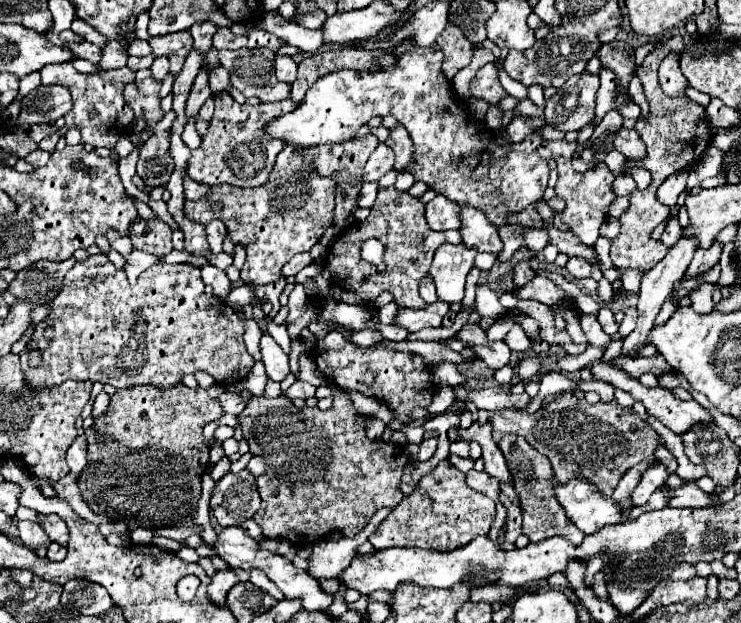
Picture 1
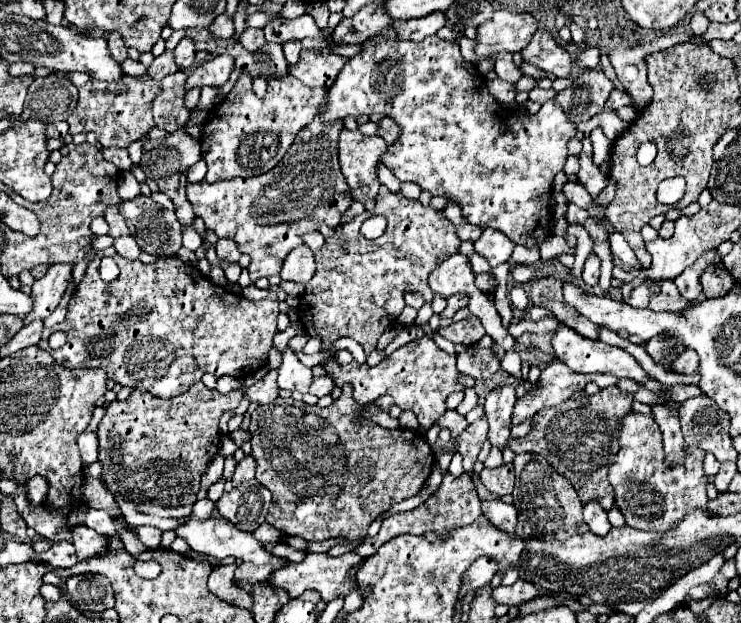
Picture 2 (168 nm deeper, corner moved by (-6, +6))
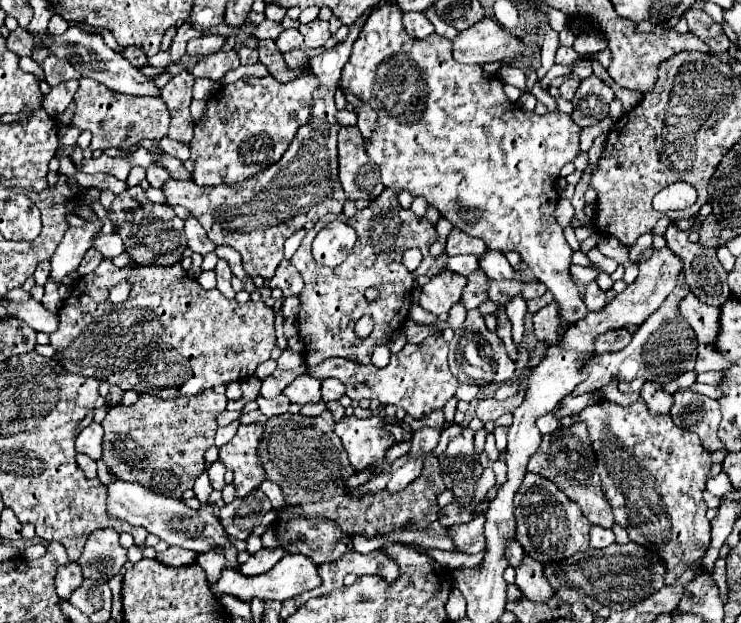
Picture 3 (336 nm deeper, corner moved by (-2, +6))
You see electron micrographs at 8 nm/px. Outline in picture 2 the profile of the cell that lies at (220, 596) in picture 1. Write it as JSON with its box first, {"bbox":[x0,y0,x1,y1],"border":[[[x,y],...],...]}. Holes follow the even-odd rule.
{"bbox":[235,563,271,583],"border":[[[241,563],[237,565],[235,569],[235,581],[239,583],[261,583],[261,581],[267,581],[271,575],[271,567],[263,565],[263,567],[255,567],[251,563]]]}

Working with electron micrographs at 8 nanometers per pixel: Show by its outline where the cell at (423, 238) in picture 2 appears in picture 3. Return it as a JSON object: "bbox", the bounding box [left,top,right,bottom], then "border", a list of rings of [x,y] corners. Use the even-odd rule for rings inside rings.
{"bbox":[291,189,447,365],"border":[[[385,189],[375,201],[369,203],[367,209],[357,211],[355,219],[345,217],[343,213],[335,219],[345,221],[359,235],[353,251],[341,265],[337,267],[317,265],[311,255],[311,243],[319,233],[319,229],[325,227],[327,219],[317,221],[315,229],[311,229],[305,235],[301,247],[291,257],[291,263],[305,279],[305,289],[299,295],[301,311],[297,323],[299,323],[299,337],[305,343],[307,365],[319,365],[331,357],[345,357],[355,363],[371,363],[373,349],[377,345],[389,343],[391,335],[405,323],[411,307],[411,293],[415,289],[415,279],[421,275],[431,277],[439,273],[447,261],[447,255],[435,259],[429,253],[431,243],[437,239],[435,227],[427,219],[419,219],[411,209],[403,209],[397,201],[397,193],[393,193],[391,189]],[[411,247],[417,247],[423,253],[423,261],[415,273],[409,273],[407,267],[401,263],[403,251]],[[367,287],[379,289],[379,299],[375,303],[367,303],[365,299]],[[363,315],[371,315],[375,319],[375,329],[367,339],[359,339],[353,331],[355,323]]]}

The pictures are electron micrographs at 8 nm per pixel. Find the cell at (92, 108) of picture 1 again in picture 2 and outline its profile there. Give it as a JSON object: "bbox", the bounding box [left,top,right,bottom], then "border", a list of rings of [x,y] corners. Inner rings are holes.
{"bbox":[67,73,159,147],"border":[[[67,73],[67,77],[77,87],[79,94],[77,109],[67,119],[71,135],[91,131],[97,135],[97,141],[103,147],[129,147],[155,125],[151,115],[151,101],[159,93],[159,83],[149,75],[125,75],[119,81],[95,81],[95,77],[87,73]]]}

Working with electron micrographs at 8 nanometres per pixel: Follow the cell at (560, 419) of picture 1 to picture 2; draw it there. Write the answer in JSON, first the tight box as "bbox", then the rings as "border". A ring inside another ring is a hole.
{"bbox":[507,385,633,511],"border":[[[615,385],[601,389],[593,397],[579,391],[561,405],[535,413],[531,431],[525,437],[509,437],[507,445],[515,453],[529,451],[545,457],[559,475],[571,481],[581,503],[597,499],[609,511],[615,503],[615,491],[607,479],[607,471],[619,451],[619,421],[633,411],[631,403],[631,393],[619,391]]]}

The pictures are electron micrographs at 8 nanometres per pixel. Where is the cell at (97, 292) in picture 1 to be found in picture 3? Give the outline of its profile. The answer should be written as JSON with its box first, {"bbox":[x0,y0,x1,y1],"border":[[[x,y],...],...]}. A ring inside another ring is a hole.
{"bbox":[51,259,275,399],"border":[[[103,259],[101,261],[103,265],[103,271],[97,271],[97,273],[89,273],[89,275],[83,275],[69,291],[69,297],[63,301],[61,309],[59,309],[59,329],[51,335],[51,345],[55,347],[57,351],[57,361],[69,371],[69,373],[75,373],[75,375],[81,375],[81,377],[95,377],[99,381],[107,381],[111,385],[119,385],[123,391],[137,391],[137,393],[149,393],[149,395],[157,395],[161,399],[171,399],[171,397],[179,397],[179,395],[197,395],[205,389],[213,389],[215,385],[229,385],[233,381],[241,381],[241,379],[247,379],[255,373],[255,369],[267,361],[271,357],[271,351],[275,347],[275,313],[273,309],[265,307],[263,301],[249,301],[245,305],[237,303],[235,299],[225,299],[217,289],[211,289],[211,291],[205,291],[193,277],[187,275],[187,271],[181,269],[181,265],[173,265],[173,267],[115,267],[111,261]],[[123,279],[129,279],[133,283],[133,291],[131,291],[131,297],[123,303],[123,305],[113,305],[109,301],[109,289],[113,285],[117,285],[119,281]]]}

